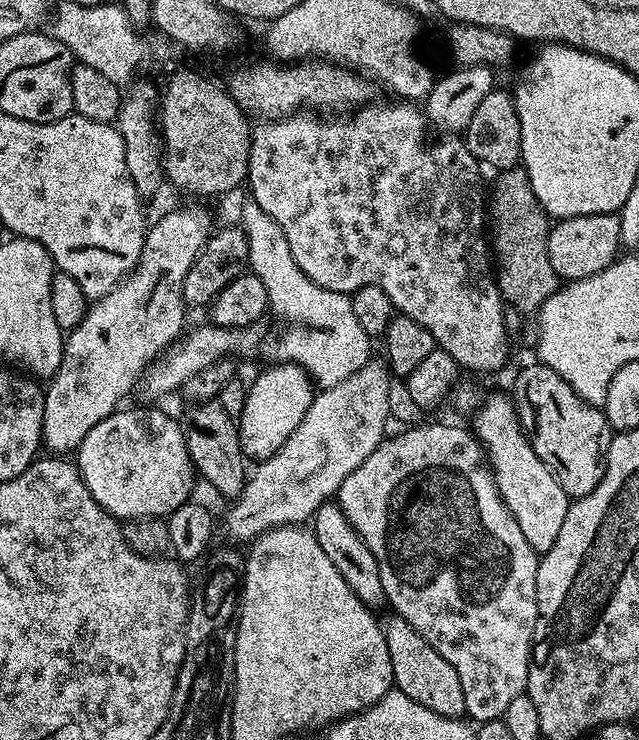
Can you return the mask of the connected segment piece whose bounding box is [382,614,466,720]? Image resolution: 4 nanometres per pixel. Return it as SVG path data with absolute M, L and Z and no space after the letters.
M395 614L389 617L388 621L383 621L382 627L386 646L390 650L393 685L399 692L406 694L406 698L414 698L418 706L426 706L426 710L434 710L434 714L442 714L451 720L461 719L466 713L466 697L462 695L462 681L458 679L454 666L450 666L450 662L446 662L446 658L442 658L442 654L438 654L438 650L434 650L434 646L430 646L430 642L426 642L426 638L422 638L422 634L418 634L418 630L406 622L406 618Z

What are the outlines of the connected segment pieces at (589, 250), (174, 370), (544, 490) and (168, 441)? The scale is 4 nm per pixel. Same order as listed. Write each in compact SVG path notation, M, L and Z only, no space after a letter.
M615 212L556 220L548 230L550 266L554 266L557 276L564 282L590 278L606 270L618 259L621 248L620 216Z
M205 322L201 328L189 331L179 342L172 345L163 354L148 365L143 377L144 392L148 396L168 396L172 391L183 389L186 378L214 366L214 362L236 356L256 356L264 344L263 323L257 322L245 328L219 328L216 324Z
M511 395L492 396L488 401L485 399L482 407L472 417L470 431L484 450L486 464L492 473L496 489L500 491L500 497L504 499L514 522L518 522L518 530L522 530L526 542L530 542L537 554L548 552L558 539L562 522L566 522L569 496L564 493L562 486L558 486L558 478L554 478L546 462L542 462L542 458L534 454Z
M128 408L112 412L86 438L74 453L74 463L80 470L80 477L86 482L94 502L102 506L111 516L123 522L139 516L171 516L178 506L189 503L192 492L194 469L186 446L181 421L167 416L160 408Z

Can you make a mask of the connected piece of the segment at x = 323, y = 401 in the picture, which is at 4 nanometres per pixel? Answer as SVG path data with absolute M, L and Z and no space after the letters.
M369 362L350 374L350 378L342 378L342 382L317 391L300 425L274 455L251 469L242 494L231 501L232 509L224 520L224 528L232 539L229 541L251 542L271 528L300 526L311 521L318 506L329 503L339 493L342 482L385 439L384 427L392 404L391 382L383 363Z

